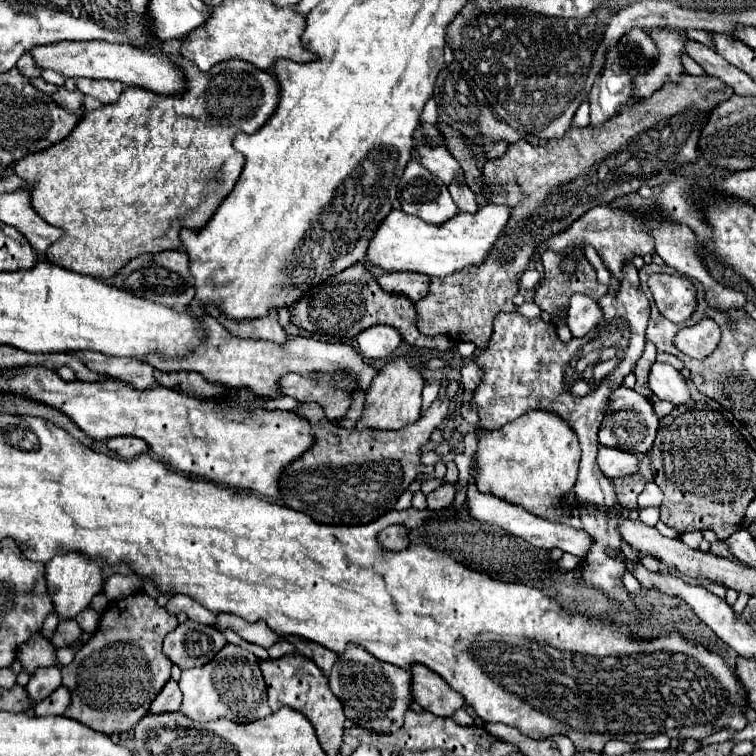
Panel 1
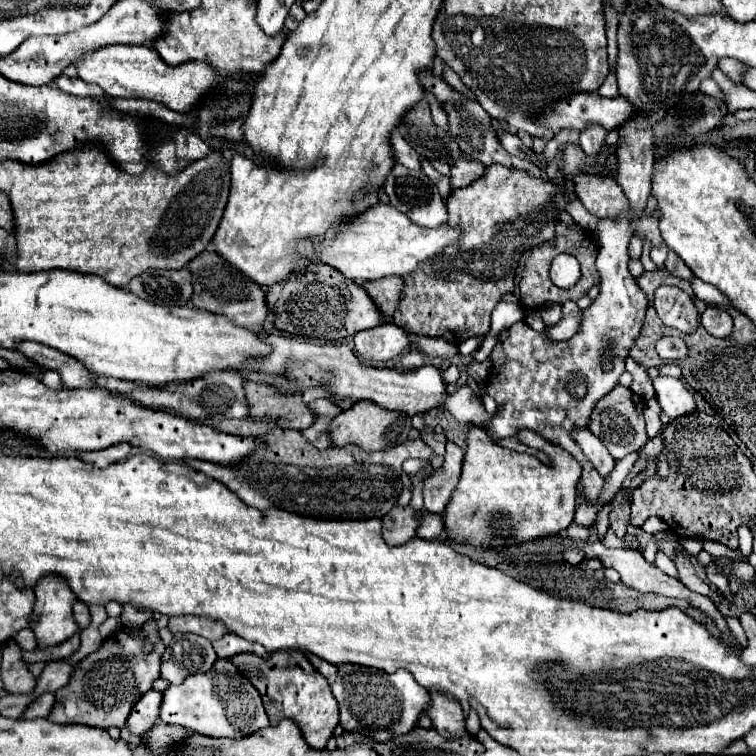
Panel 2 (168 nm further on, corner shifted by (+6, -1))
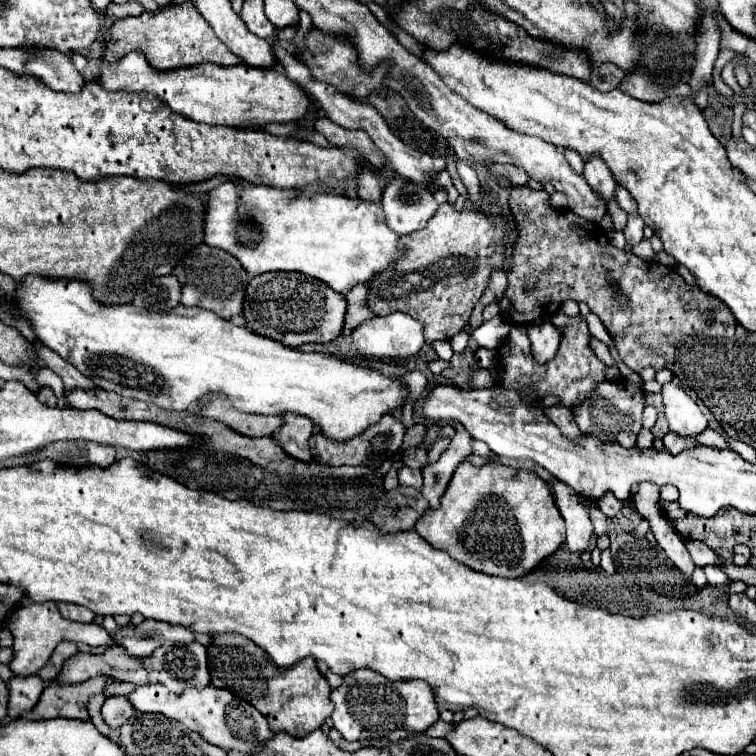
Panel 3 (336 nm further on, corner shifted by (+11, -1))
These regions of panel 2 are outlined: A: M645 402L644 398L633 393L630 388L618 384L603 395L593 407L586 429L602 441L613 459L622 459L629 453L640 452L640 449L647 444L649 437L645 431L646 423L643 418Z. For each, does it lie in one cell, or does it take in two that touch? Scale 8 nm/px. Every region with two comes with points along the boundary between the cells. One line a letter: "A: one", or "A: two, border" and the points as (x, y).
A: one

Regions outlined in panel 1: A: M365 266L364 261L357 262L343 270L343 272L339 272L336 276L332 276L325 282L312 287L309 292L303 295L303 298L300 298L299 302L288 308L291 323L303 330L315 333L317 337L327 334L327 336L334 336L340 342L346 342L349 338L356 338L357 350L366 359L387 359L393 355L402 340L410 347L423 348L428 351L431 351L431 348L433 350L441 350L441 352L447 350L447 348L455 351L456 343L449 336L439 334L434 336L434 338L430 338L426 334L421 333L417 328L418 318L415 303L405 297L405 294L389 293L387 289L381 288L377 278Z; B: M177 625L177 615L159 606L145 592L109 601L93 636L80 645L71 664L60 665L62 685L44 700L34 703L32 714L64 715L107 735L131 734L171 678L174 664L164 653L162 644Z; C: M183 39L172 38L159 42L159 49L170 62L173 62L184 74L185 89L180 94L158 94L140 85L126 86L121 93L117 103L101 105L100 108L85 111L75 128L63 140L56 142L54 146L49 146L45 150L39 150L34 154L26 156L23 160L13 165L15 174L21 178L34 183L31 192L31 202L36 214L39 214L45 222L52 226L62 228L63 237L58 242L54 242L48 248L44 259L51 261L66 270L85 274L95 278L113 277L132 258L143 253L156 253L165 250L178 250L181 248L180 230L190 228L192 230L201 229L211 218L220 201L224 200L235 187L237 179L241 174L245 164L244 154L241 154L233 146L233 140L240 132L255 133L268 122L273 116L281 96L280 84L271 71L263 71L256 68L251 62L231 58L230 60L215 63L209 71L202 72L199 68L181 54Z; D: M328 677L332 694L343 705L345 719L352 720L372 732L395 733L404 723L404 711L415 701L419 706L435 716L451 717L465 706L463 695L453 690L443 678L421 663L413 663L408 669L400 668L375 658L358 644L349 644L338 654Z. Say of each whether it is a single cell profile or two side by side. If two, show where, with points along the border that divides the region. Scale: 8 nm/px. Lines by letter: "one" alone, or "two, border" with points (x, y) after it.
A: two, border (356, 337), (366, 327), (385, 324), (390, 325), (402, 339)
B: two, border (62, 685), (66, 687), (70, 696), (70, 703), (64, 714)
C: one
D: two, border (408, 669), (411, 676), (410, 694), (412, 699)

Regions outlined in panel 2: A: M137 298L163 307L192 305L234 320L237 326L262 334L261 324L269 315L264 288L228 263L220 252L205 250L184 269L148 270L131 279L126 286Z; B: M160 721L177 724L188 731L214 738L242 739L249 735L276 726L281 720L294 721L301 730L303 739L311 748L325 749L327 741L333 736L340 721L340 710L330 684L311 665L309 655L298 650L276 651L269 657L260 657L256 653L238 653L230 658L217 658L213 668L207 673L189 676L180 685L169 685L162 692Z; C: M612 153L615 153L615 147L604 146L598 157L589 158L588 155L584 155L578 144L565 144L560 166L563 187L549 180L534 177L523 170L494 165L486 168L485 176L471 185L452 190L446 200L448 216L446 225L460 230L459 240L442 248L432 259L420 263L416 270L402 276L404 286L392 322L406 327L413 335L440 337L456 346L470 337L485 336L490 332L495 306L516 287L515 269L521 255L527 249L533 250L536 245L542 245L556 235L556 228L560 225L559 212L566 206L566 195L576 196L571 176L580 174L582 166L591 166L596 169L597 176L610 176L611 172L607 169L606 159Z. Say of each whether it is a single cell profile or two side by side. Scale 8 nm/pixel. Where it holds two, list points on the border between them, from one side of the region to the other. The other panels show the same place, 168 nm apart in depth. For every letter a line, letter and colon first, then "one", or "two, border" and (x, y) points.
A: two, border (185, 268), (190, 273), (192, 286), (189, 298), (190, 304)
B: two, border (229, 658), (228, 660), (257, 691), (270, 725)
C: one

